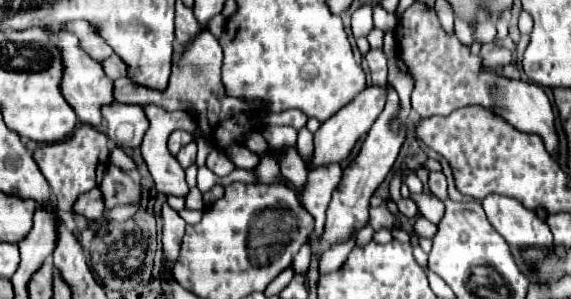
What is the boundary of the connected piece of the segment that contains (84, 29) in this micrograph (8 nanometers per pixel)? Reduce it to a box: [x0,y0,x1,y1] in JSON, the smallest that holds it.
[65,20,113,62]

